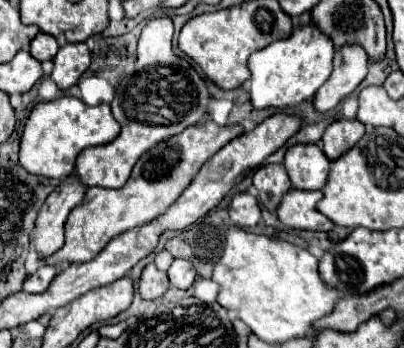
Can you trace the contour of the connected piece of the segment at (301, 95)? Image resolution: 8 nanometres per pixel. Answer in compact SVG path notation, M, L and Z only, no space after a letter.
M308 24L296 28L290 38L268 44L266 48L254 52L248 60L252 78L250 78L250 102L256 110L262 108L292 108L300 102L312 100L316 90L328 80L332 72L332 56L334 46L316 30L316 26Z

